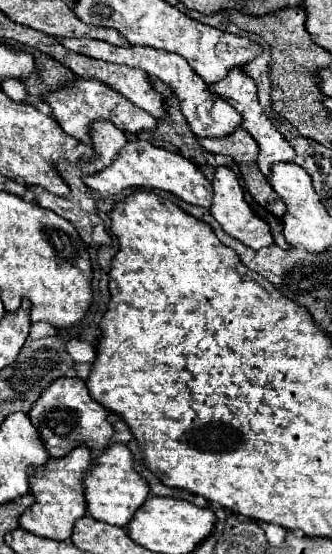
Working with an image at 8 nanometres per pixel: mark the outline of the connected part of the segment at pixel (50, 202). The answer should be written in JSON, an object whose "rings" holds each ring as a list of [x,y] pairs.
{"rings":[[[69,179],[65,181],[69,185],[69,195],[57,197],[51,195],[45,189],[39,187],[27,187],[35,193],[35,203],[55,211],[57,215],[65,217],[77,233],[81,233],[81,239],[87,245],[111,245],[111,237],[105,233],[105,225],[97,215],[95,199],[83,195],[83,181],[81,179]]]}

